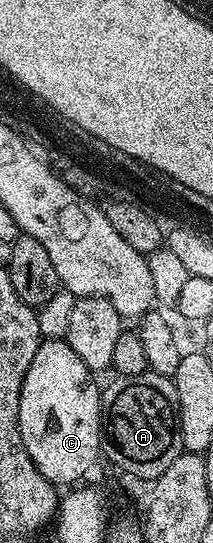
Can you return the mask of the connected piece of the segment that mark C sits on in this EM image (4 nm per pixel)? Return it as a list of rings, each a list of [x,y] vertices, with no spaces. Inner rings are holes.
[[[47,338],[41,342],[36,348],[36,356],[32,356],[32,364],[28,364],[20,392],[18,427],[24,448],[28,456],[32,456],[32,464],[36,464],[40,476],[44,476],[44,480],[48,480],[55,488],[70,488],[81,483],[85,479],[82,477],[93,468],[98,454],[100,458],[104,446],[102,395],[94,378],[95,371],[87,368],[84,360],[80,360],[80,356],[76,356],[76,352],[72,352],[70,345],[61,338]]]

